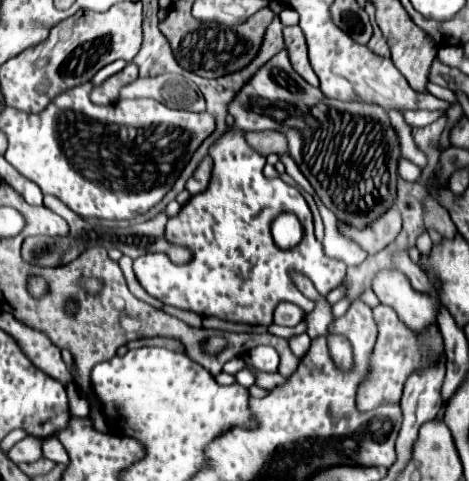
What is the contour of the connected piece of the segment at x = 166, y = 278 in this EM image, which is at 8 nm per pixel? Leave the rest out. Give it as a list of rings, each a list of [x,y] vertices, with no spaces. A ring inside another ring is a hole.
[[[228,129],[212,143],[208,153],[214,159],[208,189],[190,197],[180,213],[166,223],[166,241],[188,247],[192,259],[186,265],[174,265],[162,253],[138,257],[134,261],[134,273],[140,285],[166,305],[194,311],[202,317],[214,315],[246,325],[268,327],[272,323],[272,311],[280,301],[296,303],[310,313],[314,301],[306,299],[294,287],[288,275],[290,269],[310,277],[318,293],[326,297],[344,281],[346,265],[324,255],[322,243],[314,237],[312,211],[306,199],[282,179],[266,179],[262,175],[264,157],[246,143],[242,129]],[[282,213],[294,213],[304,227],[300,245],[286,251],[270,235],[272,221]]]

